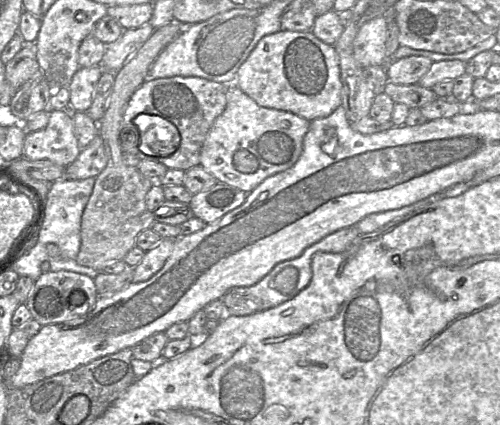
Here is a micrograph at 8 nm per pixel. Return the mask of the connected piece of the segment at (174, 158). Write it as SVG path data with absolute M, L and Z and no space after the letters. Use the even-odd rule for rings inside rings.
M175 76L147 79L131 96L123 113L120 130L123 152L133 154L140 160L161 163L168 169L187 171L199 165L204 140L216 119L226 108L227 86L200 77ZM142 113L160 116L177 127L181 142L175 153L167 157L152 157L140 151L138 148L140 133L133 119Z

